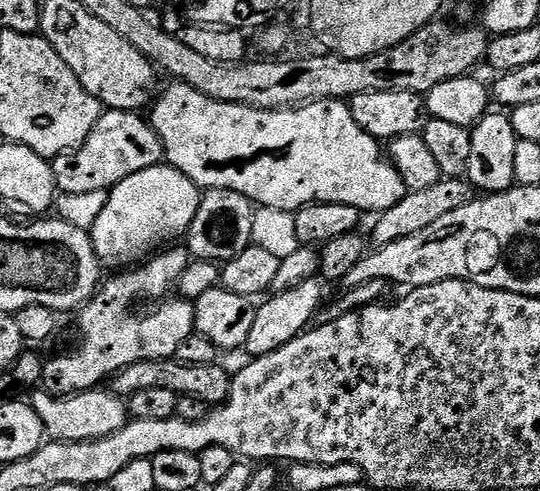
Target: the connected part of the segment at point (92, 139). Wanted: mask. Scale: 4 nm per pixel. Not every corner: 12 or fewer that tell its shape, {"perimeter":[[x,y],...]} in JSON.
{"perimeter":[[104,111],[85,143],[51,161],[56,190],[82,195],[160,164],[138,112]]}

